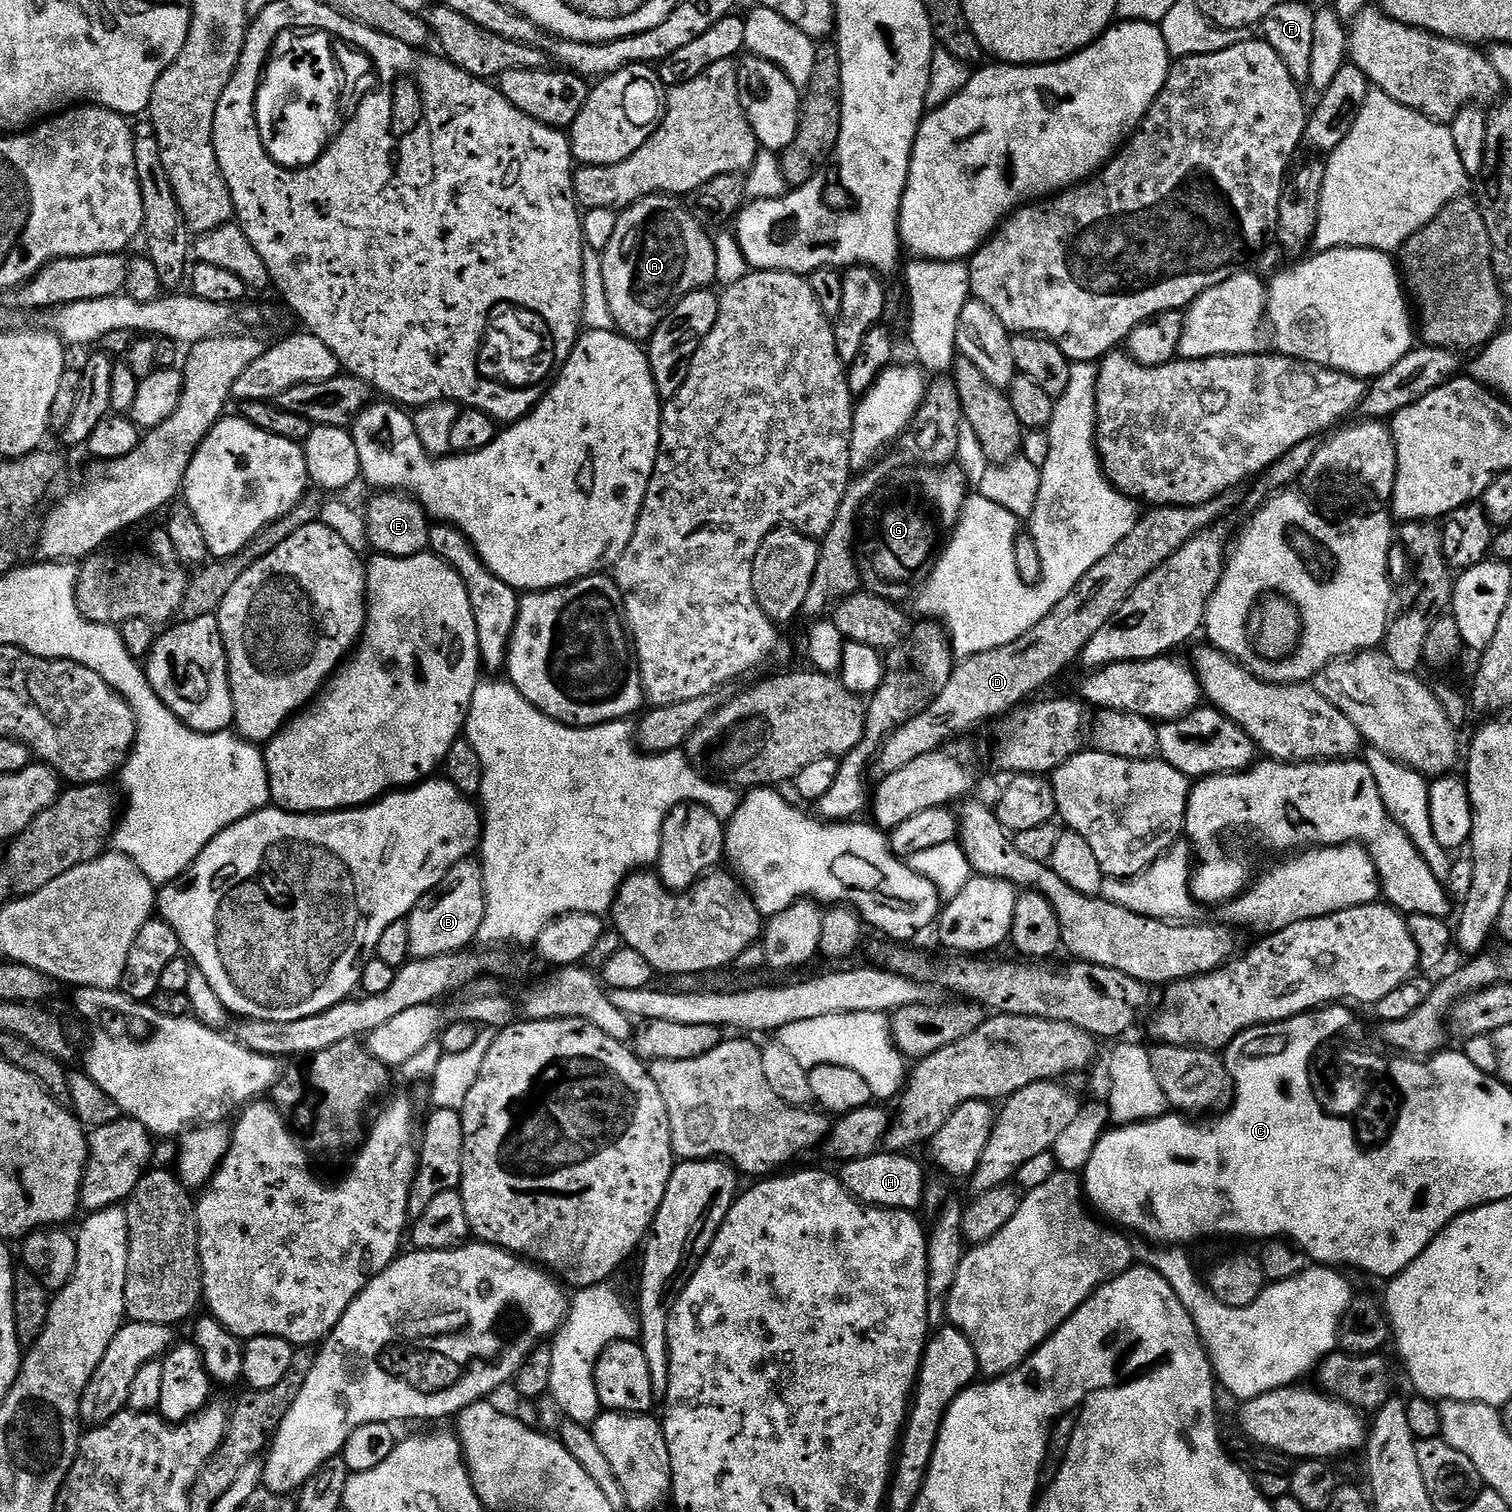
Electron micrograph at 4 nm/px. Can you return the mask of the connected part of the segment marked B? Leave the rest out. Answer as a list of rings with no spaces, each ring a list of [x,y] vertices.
[[[469,858],[455,864],[438,882],[433,892],[428,892],[408,913],[410,926],[410,957],[413,960],[434,958],[451,952],[463,952],[468,943],[476,940],[486,914],[486,894],[484,879],[479,863]]]

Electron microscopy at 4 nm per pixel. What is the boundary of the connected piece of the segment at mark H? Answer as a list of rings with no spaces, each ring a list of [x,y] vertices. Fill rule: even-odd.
[[[881,1150],[875,1152],[873,1156],[849,1160],[839,1169],[838,1175],[840,1181],[844,1183],[844,1188],[852,1197],[862,1204],[871,1204],[874,1208],[900,1208],[904,1212],[910,1212],[919,1209],[924,1204],[924,1190],[926,1179],[924,1180],[924,1168],[916,1160],[911,1160],[911,1155],[901,1154],[899,1152],[889,1152]]]

